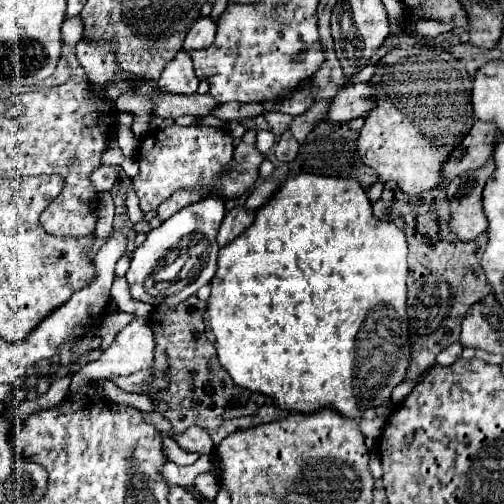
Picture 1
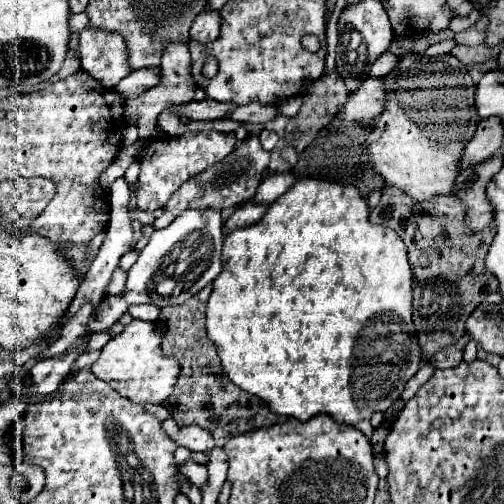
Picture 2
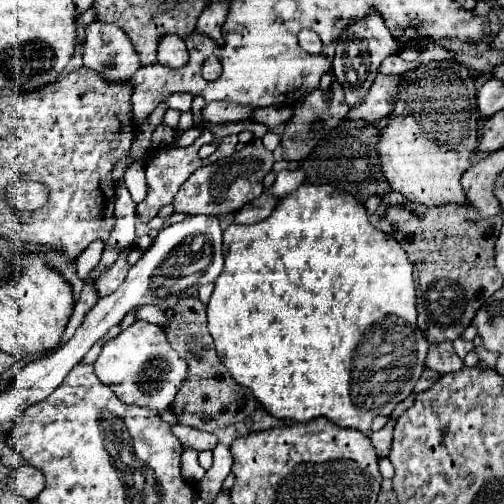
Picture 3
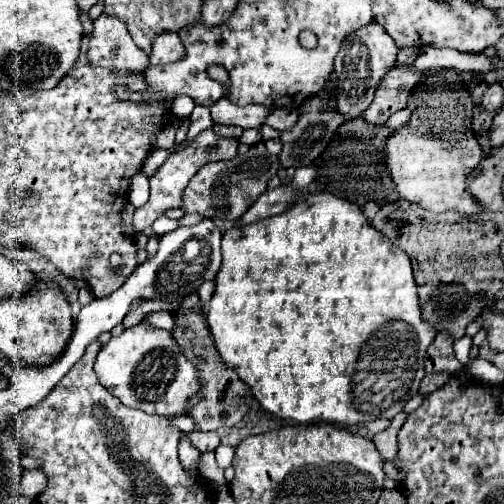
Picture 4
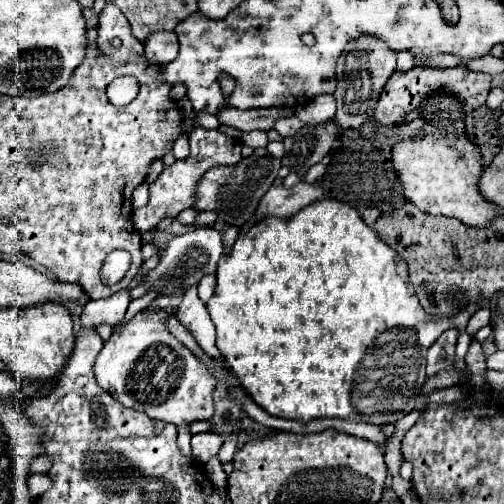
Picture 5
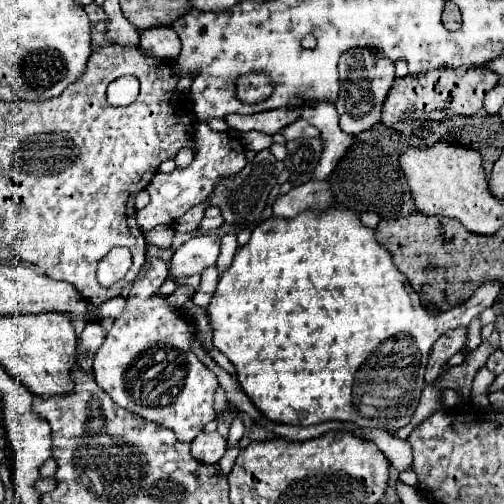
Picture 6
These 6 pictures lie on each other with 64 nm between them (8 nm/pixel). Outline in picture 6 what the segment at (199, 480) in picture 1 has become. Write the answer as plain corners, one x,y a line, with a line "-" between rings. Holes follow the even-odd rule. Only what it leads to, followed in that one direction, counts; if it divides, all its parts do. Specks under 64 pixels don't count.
154,258
146,264
148,272
132,282
124,312
114,320
114,326
94,356
94,378
120,408
170,428
180,442
190,442
216,418
212,402
218,378
192,352
192,342
196,340
192,322
160,294
160,286
168,278
166,262

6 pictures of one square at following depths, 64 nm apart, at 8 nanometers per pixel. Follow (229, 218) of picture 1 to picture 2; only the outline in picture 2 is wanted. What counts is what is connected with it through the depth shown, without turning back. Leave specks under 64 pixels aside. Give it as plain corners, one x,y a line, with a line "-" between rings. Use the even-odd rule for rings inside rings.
246,202
246,204
238,206
236,212
232,214
232,218
226,222
224,234
230,234
236,228
246,228
246,226
256,224
266,214
266,210
268,210
266,204
256,204
256,202
254,204
252,202

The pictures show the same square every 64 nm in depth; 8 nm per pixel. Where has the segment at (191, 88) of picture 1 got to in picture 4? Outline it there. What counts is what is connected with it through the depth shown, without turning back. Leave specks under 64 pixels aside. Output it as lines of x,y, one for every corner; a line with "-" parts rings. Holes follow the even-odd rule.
164,32
152,40
152,52
150,52
150,64
170,64
184,58
184,46
174,32
-
176,96
172,102
172,108
178,118
188,118
194,110
194,100
190,96

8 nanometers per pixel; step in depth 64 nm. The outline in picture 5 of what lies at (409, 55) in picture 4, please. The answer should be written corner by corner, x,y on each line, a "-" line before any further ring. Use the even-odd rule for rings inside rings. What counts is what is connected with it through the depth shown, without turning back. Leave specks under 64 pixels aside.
402,51
397,53
396,69
399,71
408,71
414,66
414,56
410,52

